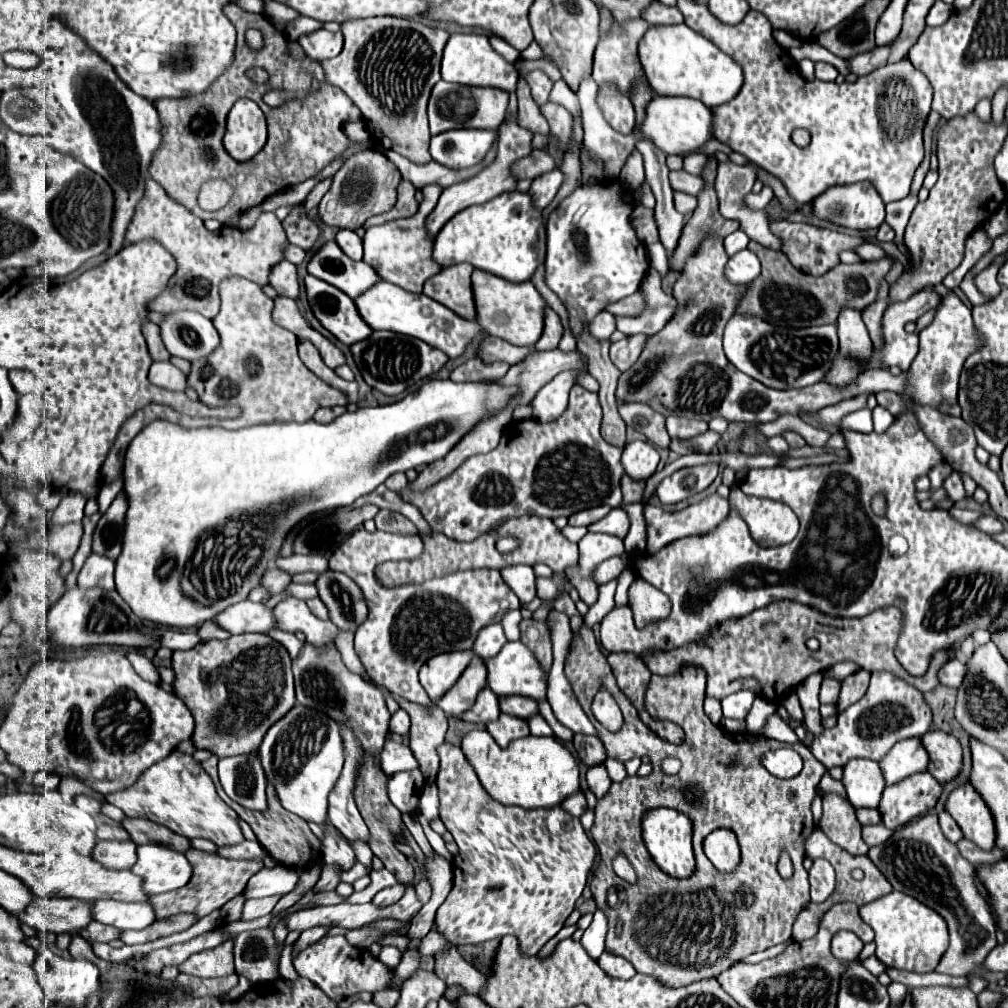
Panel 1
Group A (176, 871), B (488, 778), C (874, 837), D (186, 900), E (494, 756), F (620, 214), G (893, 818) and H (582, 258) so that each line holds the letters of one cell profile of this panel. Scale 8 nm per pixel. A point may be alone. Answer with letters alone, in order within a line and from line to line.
A
B E
C
D
F H
G

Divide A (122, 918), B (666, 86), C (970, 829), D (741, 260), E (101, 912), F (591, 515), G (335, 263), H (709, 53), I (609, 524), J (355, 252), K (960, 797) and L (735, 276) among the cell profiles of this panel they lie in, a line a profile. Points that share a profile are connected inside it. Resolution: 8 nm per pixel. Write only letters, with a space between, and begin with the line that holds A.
A E
B H
C K
D L
F
G
I
J

